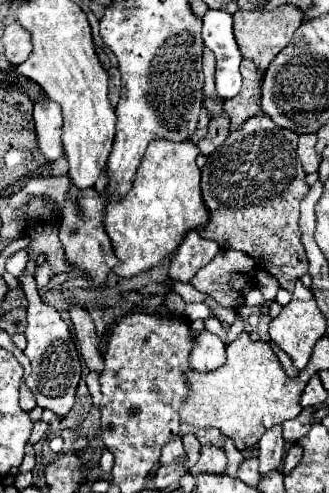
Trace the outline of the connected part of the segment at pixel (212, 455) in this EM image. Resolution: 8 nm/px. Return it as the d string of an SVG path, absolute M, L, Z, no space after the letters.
M203 445L199 461L191 467L191 475L201 475L201 473L221 475L221 473L225 473L225 467L227 467L225 451L217 449L213 445Z

